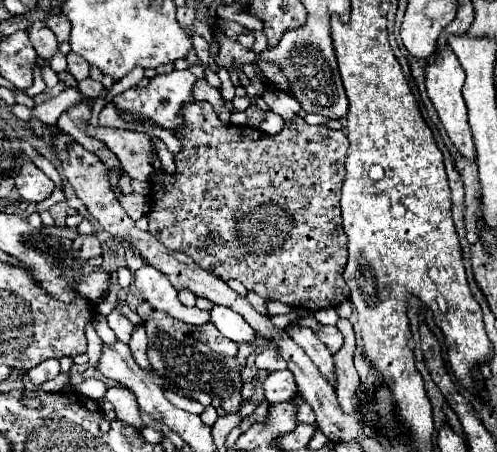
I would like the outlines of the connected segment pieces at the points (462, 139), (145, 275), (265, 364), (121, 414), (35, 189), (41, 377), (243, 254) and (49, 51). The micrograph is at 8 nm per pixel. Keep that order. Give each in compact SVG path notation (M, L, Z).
M446 45L442 49L434 51L434 59L428 63L426 67L426 91L428 97L432 101L432 105L438 111L438 117L448 133L448 137L452 139L452 143L456 145L456 149L466 157L466 159L474 159L476 157L476 149L474 149L474 141L472 141L472 133L468 127L468 115L466 115L466 103L462 99L462 85L464 85L464 69L460 67L460 61L456 59L454 51Z
M150 265L140 267L134 273L134 285L136 285L140 297L152 305L152 309L166 311L172 317L176 317L180 321L186 321L186 323L192 323L196 327L210 321L210 313L200 311L198 307L192 307L192 309L184 307L178 301L178 295L174 291L174 287L168 283L168 279L164 275L160 275Z
M266 349L266 351L262 351L262 353L256 357L256 367L272 373L272 371L282 371L282 369L286 369L286 361L278 355L276 349Z
M112 387L112 389L108 389L106 399L114 405L114 411L116 411L116 415L118 415L120 421L124 421L126 425L136 427L136 429L140 429L144 425L142 417L140 417L138 403L136 403L136 397L132 395L130 389Z
M24 159L20 175L16 177L16 189L24 201L38 203L52 195L54 183L30 159Z
M48 359L40 365L36 365L34 369L30 369L28 373L30 373L30 379L32 379L34 385L42 385L44 381L54 379L60 373L60 361L58 359Z
M190 103L184 105L182 109L184 113L184 129L182 131L174 131L176 137L182 143L182 151L176 155L176 173L174 175L166 175L162 173L160 177L152 175L150 183L152 183L152 197L158 201L150 215L148 215L148 223L150 223L150 233L164 243L168 249L174 251L182 251L188 257L196 259L196 263L200 267L204 267L206 271L212 271L214 275L218 275L220 279L228 281L228 279L236 279L240 281L248 291L258 293L264 299L278 299L290 307L306 307L310 311L320 311L326 307L338 307L340 303L348 301L350 297L350 287L346 285L342 273L346 267L346 241L348 237L344 235L342 229L342 219L340 219L340 189L344 183L344 175L346 175L346 151L348 151L348 137L344 135L344 131L332 131L324 125L308 125L304 119L294 117L294 121L286 123L280 135L268 135L264 131L258 131L254 127L238 127L232 123L222 123L214 111L214 107L210 103Z
M36 21L30 31L28 31L28 37L30 37L30 43L32 47L36 49L36 53L44 59L50 59L56 51L58 51L58 41L56 41L56 35L46 27L46 23L42 21Z

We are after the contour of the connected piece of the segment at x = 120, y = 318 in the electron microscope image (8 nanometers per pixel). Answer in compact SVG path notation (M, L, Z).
M112 311L112 313L108 315L108 325L110 325L110 329L116 333L118 341L122 341L122 343L128 343L128 341L130 341L130 333L132 333L134 325L132 325L120 311Z

